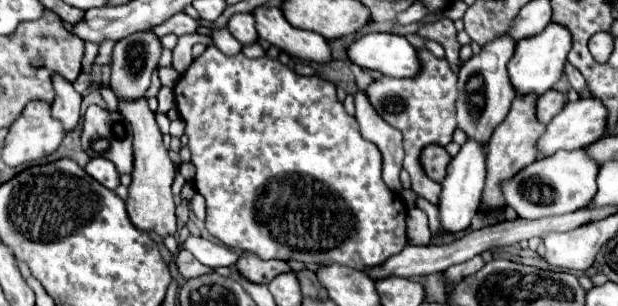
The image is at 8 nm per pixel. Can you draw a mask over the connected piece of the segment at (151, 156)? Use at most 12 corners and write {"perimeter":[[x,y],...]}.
{"perimeter":[[146,100],[120,102],[134,130],[132,224],[176,234],[176,166]]}

